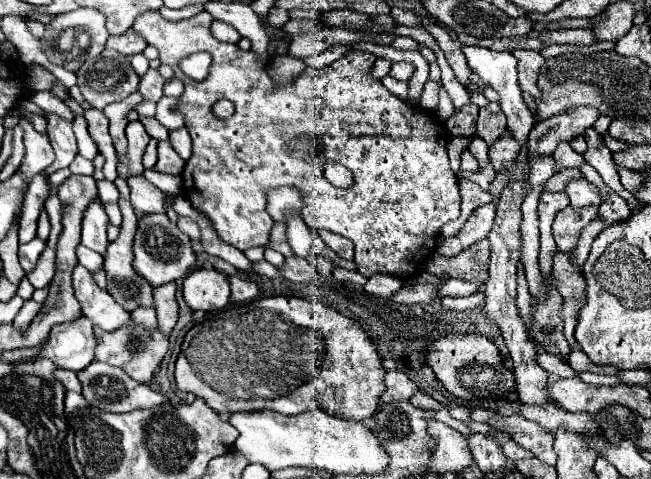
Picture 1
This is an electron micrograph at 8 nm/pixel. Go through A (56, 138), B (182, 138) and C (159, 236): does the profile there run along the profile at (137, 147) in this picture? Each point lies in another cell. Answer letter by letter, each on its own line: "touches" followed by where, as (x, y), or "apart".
A: apart
B: apart
C: apart

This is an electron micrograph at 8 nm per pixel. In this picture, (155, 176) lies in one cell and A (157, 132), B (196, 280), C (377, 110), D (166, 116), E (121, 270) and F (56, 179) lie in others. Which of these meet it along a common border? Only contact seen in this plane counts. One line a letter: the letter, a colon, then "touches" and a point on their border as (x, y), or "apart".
A: apart
B: apart
C: touches (182, 184)
D: apart
E: apart
F: apart

